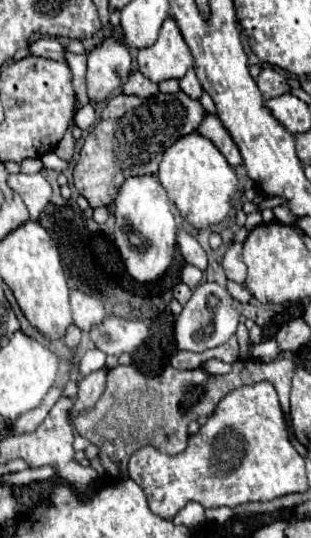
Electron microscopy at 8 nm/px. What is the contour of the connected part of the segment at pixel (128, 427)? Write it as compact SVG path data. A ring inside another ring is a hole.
M275 359L275 361L269 361L269 363L263 363L263 361L235 361L233 369L227 373L227 375L207 375L203 369L185 369L185 371L179 371L175 367L167 367L161 377L145 377L141 375L133 365L125 367L125 365L119 365L115 369L109 371L109 381L107 381L107 389L105 393L101 395L101 399L87 411L79 413L79 417L73 419L73 425L75 429L81 431L81 435L99 447L99 459L103 461L103 469L105 473L111 477L111 479L117 479L117 481L125 481L129 475L127 475L127 461L129 457L133 455L133 451L145 447L145 445L153 445L157 447L161 453L167 453L167 455L177 455L177 453L183 453L183 449L187 447L187 441L189 441L189 423L191 421L197 421L199 417L209 417L217 403L227 395L231 393L233 389L237 387L243 387L243 385L253 385L253 383L259 383L259 381L271 381L273 387L277 389L279 393L279 399L281 399L281 407L283 407L283 413L287 415L289 413L289 389L291 389L291 379L293 379L293 373L295 373L295 365L289 361L289 359Z

